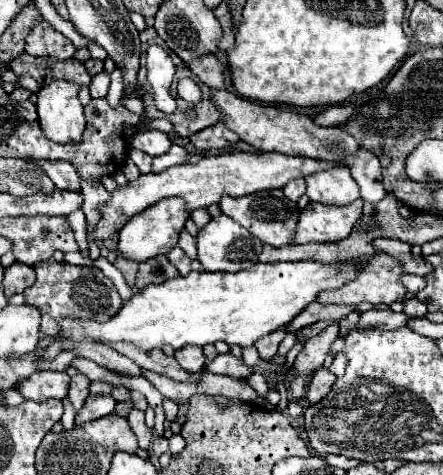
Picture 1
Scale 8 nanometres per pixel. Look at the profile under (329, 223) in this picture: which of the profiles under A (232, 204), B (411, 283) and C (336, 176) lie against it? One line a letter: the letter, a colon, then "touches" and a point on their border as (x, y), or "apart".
A: touches (296, 226)
B: apart
C: touches (334, 204)

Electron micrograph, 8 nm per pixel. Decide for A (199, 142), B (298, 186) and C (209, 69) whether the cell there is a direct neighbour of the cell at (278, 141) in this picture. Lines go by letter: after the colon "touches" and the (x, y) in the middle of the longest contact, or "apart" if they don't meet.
A: touches (231, 130)
B: apart
C: touches (219, 88)

